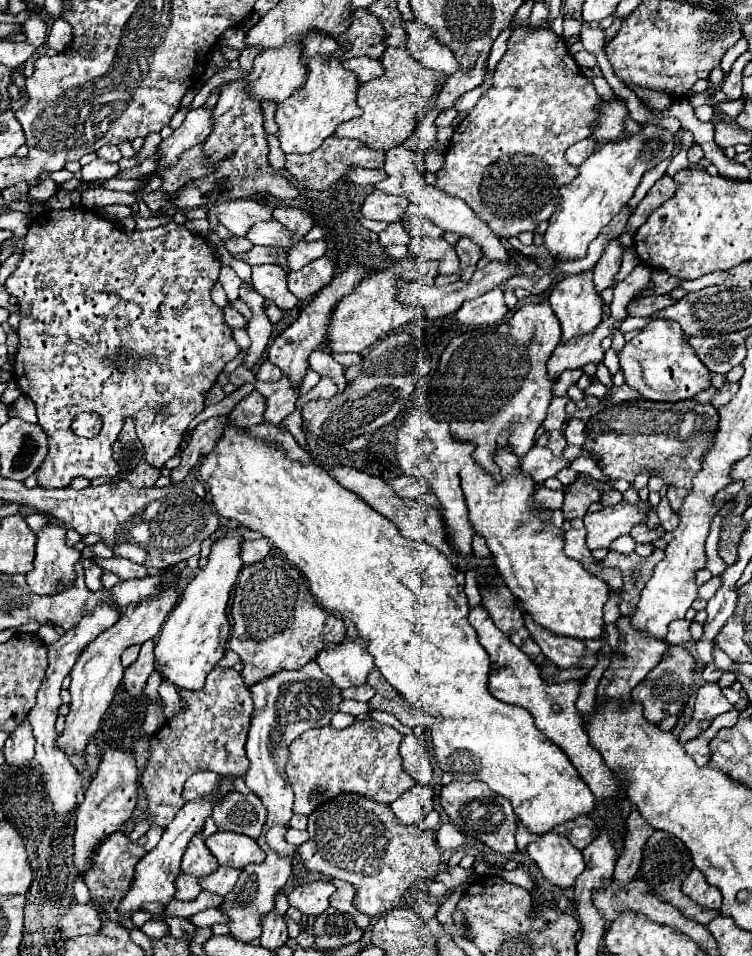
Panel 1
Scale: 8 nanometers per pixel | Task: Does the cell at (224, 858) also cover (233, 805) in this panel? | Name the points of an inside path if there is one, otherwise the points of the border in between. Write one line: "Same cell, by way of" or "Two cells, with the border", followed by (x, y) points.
Two cells, with the border (219, 830), (231, 831), (232, 833), (248, 835), (248, 837), (252, 837), (252, 839), (257, 840)

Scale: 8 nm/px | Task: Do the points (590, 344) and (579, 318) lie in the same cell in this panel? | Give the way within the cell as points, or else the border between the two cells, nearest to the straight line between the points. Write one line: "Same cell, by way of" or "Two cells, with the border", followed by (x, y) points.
Two cells, with the border (561, 342), (566, 343), (566, 341), (569, 341), (570, 339), (573, 339), (581, 334), (590, 334), (603, 321), (603, 318)

